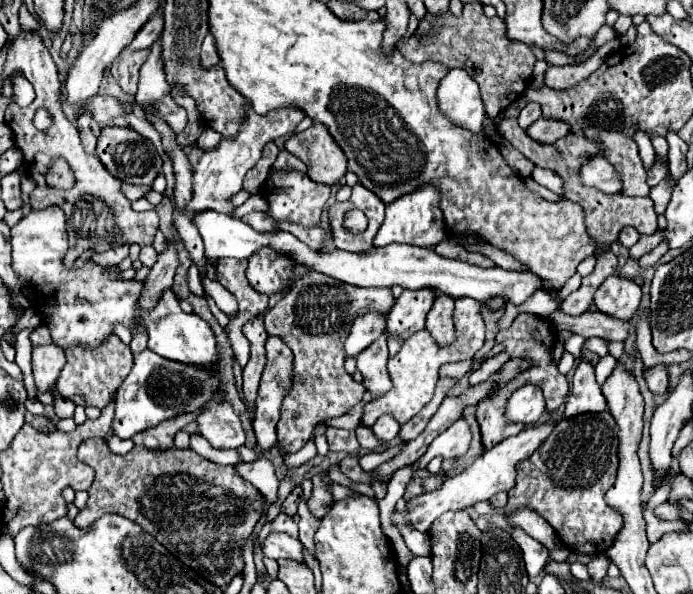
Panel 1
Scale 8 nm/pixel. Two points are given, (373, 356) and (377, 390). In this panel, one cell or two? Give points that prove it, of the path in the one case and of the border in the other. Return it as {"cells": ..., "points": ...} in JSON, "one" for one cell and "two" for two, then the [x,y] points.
{"cells":"one","points":[[376,373]]}

